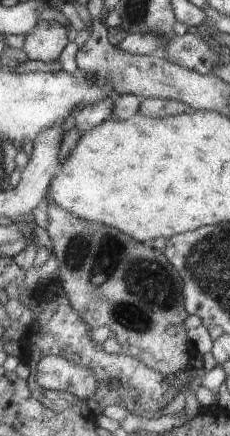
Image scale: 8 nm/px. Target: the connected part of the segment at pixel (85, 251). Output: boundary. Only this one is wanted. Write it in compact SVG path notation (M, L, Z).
M46 198L43 207L48 215L46 231L53 245L52 252L60 262L59 284L67 292L81 318L94 328L107 326L111 335L121 343L122 352L139 358L165 376L175 376L183 372L181 368L191 368L194 348L185 328L185 320L190 314L185 306L183 280L179 271L169 262L165 251L139 242L113 226L79 218L49 198Z

